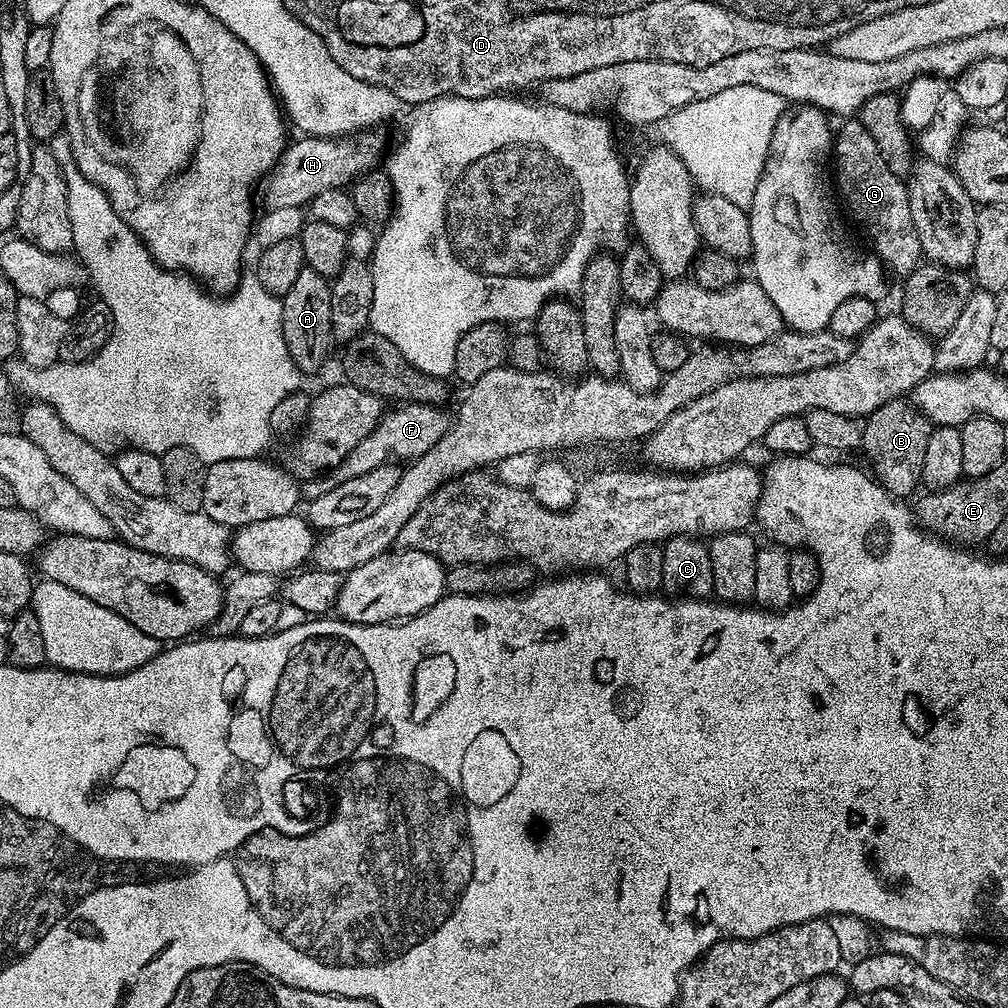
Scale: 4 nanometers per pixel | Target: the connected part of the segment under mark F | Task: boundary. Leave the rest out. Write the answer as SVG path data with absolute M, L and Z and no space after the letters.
M409 402L401 403L392 408L394 409L390 411L387 409L381 415L374 430L366 438L358 442L353 450L350 450L350 454L342 460L339 466L327 473L328 478L308 480L301 483L302 496L305 501L322 498L322 494L334 490L335 487L361 474L369 473L370 470L376 469L378 465L387 463L388 454L394 455L391 456L394 458L413 460L421 457L424 453L428 453L441 440L444 433L444 425L442 426L442 413L444 412L441 407Z

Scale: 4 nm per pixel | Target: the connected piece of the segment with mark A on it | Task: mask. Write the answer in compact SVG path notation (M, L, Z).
M305 267L298 274L294 286L286 290L280 306L280 332L284 335L286 350L301 374L316 372L328 356L328 347L334 344L330 322L330 298L332 286L329 277L318 274L313 268Z

